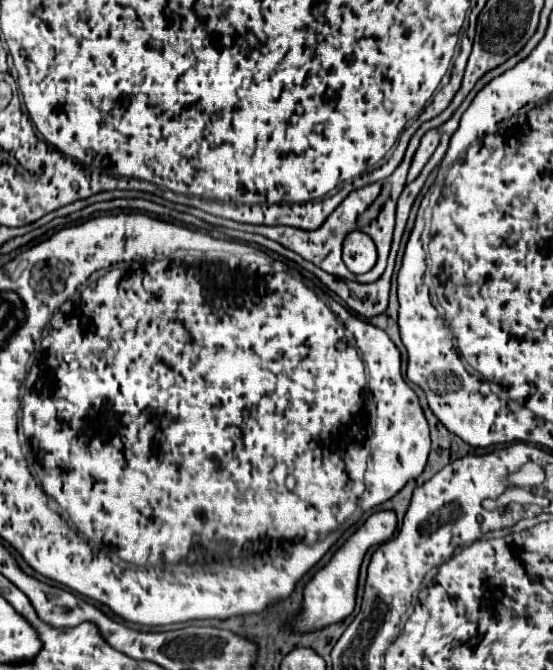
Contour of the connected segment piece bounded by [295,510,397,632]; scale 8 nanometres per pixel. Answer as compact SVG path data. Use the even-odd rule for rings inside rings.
M381 510L375 512L367 518L367 522L331 556L331 560L315 572L315 576L309 580L305 586L305 598L303 598L303 610L295 620L295 630L299 632L311 632L325 628L333 622L343 620L349 616L355 608L355 594L357 594L357 578L359 578L359 568L363 562L365 552L371 546L387 542L397 528L397 516L391 510Z

